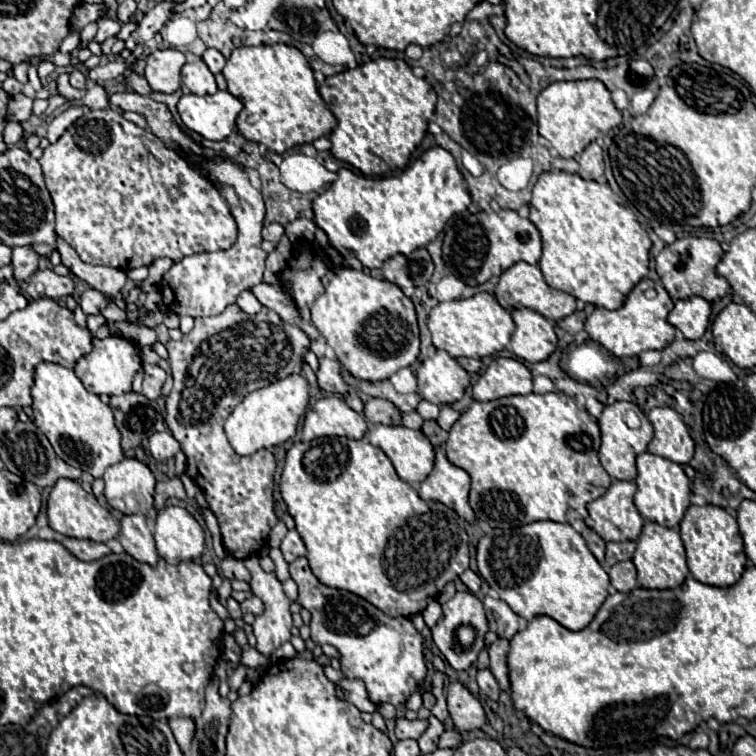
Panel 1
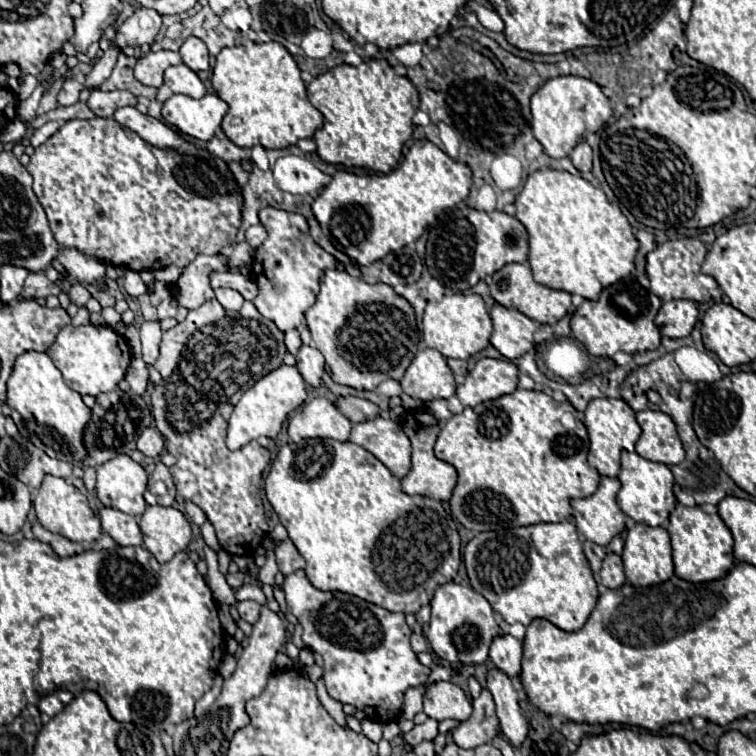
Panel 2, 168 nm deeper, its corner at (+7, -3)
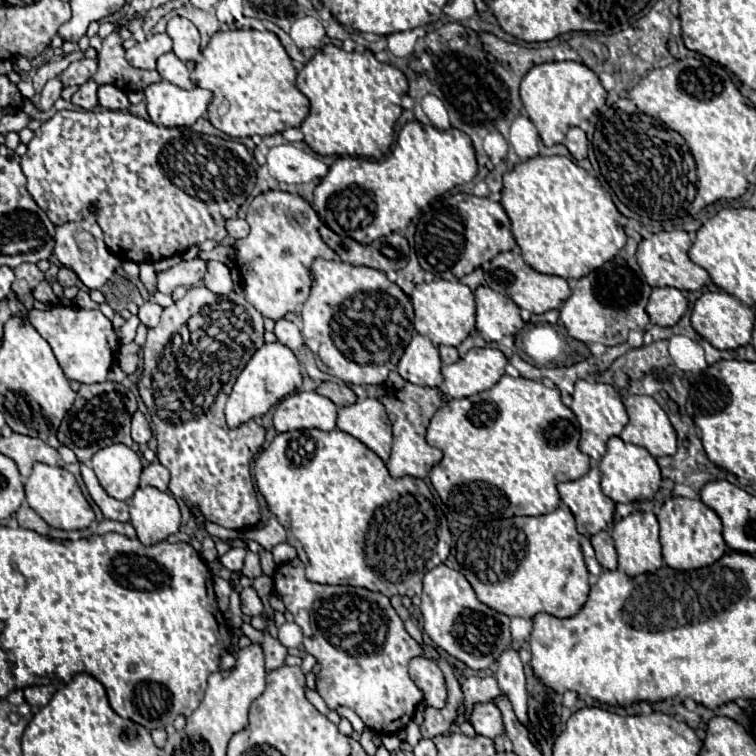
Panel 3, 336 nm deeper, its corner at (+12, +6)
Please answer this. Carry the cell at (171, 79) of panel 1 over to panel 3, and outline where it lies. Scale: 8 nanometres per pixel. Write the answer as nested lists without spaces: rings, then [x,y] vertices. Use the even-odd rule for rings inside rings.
[[[156,34],[126,50],[126,60],[136,68],[154,70],[156,60],[166,52],[172,52],[172,38],[168,34]]]

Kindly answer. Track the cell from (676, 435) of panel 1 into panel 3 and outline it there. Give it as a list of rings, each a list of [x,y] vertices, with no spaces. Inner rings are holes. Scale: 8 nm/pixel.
[[[624,396],[624,406],[626,406],[628,416],[630,416],[630,422],[626,424],[626,428],[620,434],[620,438],[624,442],[632,442],[636,446],[646,448],[654,458],[676,454],[676,430],[672,428],[666,412],[658,406],[658,402],[654,398],[648,398],[648,396]]]

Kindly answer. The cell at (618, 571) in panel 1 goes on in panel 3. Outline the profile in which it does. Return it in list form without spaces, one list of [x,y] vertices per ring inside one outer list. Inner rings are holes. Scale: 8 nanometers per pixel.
[[[606,530],[592,536],[592,546],[596,550],[596,560],[600,562],[600,566],[606,570],[616,570],[616,566],[618,566],[616,550],[614,550],[614,542]]]

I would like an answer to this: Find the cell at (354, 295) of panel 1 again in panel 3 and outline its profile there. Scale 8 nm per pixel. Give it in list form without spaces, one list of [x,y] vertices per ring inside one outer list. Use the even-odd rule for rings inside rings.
[[[316,258],[312,278],[310,298],[320,298],[330,314],[328,332],[318,350],[328,374],[346,384],[384,384],[412,340],[414,310],[410,298],[384,272],[350,266],[342,260]]]

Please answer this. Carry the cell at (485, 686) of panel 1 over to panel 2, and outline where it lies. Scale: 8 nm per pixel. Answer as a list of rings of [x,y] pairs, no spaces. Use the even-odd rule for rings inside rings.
[[[481,691],[481,695],[473,699],[473,715],[467,721],[463,721],[451,735],[453,735],[453,741],[465,749],[491,743],[495,735],[499,735],[495,701],[489,691]]]

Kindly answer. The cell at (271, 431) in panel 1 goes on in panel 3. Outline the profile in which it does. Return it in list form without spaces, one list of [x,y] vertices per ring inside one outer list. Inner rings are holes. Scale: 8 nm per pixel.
[[[280,342],[264,344],[252,356],[252,360],[246,364],[242,374],[234,382],[232,394],[228,396],[228,402],[226,402],[228,428],[238,428],[240,424],[244,424],[248,420],[262,418],[272,408],[272,404],[278,404],[284,396],[288,396],[300,388],[302,388],[302,374],[300,374],[300,364],[298,364],[294,352]]]

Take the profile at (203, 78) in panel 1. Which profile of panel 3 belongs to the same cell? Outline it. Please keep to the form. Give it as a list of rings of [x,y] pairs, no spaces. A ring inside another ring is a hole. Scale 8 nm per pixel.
[[[174,52],[162,54],[158,58],[158,72],[160,72],[162,80],[168,80],[168,82],[172,82],[184,90],[194,88],[194,82],[190,80],[190,72],[188,72],[186,64]]]

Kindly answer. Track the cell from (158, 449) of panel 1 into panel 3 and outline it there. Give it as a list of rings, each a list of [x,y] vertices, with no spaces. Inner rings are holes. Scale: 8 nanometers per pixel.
[[[136,412],[132,416],[132,440],[138,442],[140,446],[148,444],[148,440],[152,438],[152,430],[150,430],[150,424],[146,422],[144,414],[142,412]]]

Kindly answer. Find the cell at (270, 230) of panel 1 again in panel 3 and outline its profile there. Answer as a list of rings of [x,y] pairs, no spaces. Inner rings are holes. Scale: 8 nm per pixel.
[[[230,218],[230,220],[226,222],[226,230],[228,230],[228,236],[230,236],[232,240],[240,240],[240,238],[246,238],[246,236],[248,236],[250,226],[248,226],[248,222],[242,220],[242,218]]]

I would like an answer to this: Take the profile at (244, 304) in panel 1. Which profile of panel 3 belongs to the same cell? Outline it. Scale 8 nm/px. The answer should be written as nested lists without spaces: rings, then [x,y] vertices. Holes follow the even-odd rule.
[[[208,262],[204,286],[218,296],[230,294],[232,292],[232,278],[230,278],[228,268],[222,262]]]

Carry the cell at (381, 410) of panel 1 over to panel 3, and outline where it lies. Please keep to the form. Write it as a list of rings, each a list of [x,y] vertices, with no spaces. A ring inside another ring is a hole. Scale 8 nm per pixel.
[[[322,382],[316,392],[330,398],[336,406],[350,406],[352,402],[356,402],[356,394],[348,386],[340,386],[334,382]]]

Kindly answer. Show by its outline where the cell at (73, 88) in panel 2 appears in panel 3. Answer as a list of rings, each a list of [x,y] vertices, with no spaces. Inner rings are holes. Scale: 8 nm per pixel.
[[[52,78],[52,80],[48,80],[46,86],[44,86],[44,90],[42,90],[42,94],[40,94],[42,98],[40,98],[40,106],[38,106],[38,110],[50,110],[50,108],[54,106],[54,102],[60,98],[62,88],[64,88],[64,84],[60,82],[60,78]]]

